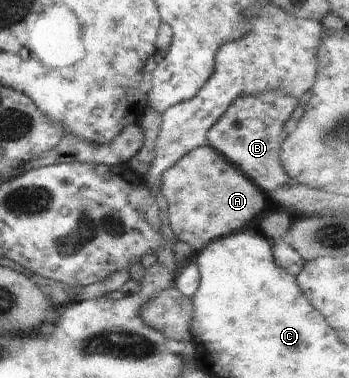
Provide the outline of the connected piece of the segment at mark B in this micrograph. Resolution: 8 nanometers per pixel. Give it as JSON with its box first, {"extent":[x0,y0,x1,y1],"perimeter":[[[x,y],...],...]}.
{"extent":[207,91,299,194],"perimeter":[[[265,91],[257,95],[239,95],[225,114],[208,130],[207,144],[249,177],[265,194],[283,185],[292,185],[281,166],[279,155],[287,122],[299,105],[299,99],[283,91]]]}

